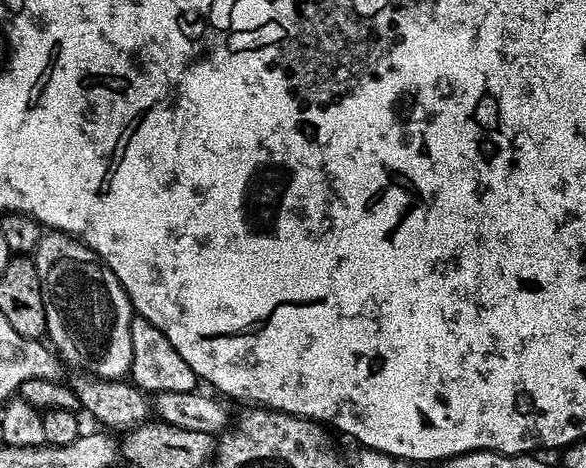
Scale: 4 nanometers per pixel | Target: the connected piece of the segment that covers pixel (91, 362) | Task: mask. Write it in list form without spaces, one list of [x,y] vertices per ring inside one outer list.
[[[57,231],[43,232],[40,243],[34,248],[32,256],[34,258],[36,271],[40,275],[40,291],[44,295],[44,315],[46,316],[45,336],[47,338],[50,337],[51,342],[49,341],[49,344],[56,350],[57,356],[61,358],[63,362],[68,361],[70,364],[75,365],[75,367],[78,368],[75,370],[92,377],[103,377],[105,381],[117,381],[125,378],[132,367],[132,323],[130,322],[132,306],[128,295],[124,291],[124,287],[118,282],[113,271],[110,270],[98,257],[98,254],[91,251],[81,239],[72,237],[68,233],[59,233]]]

